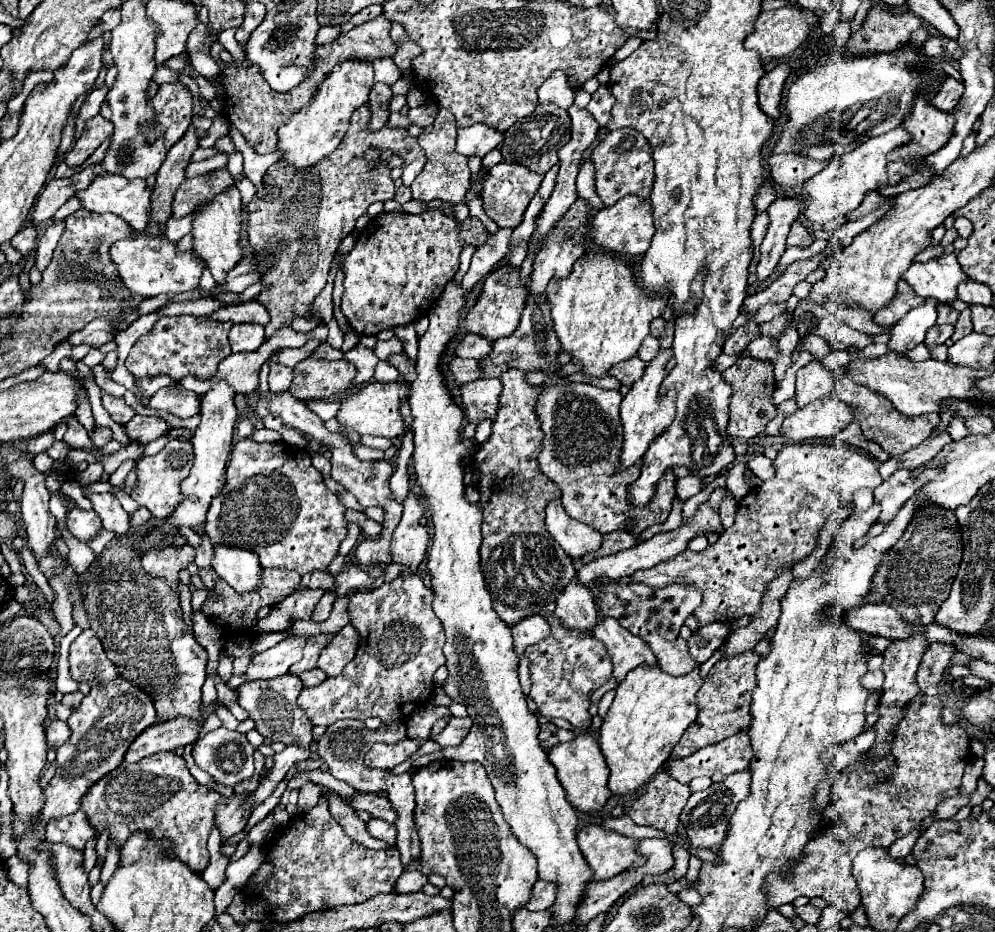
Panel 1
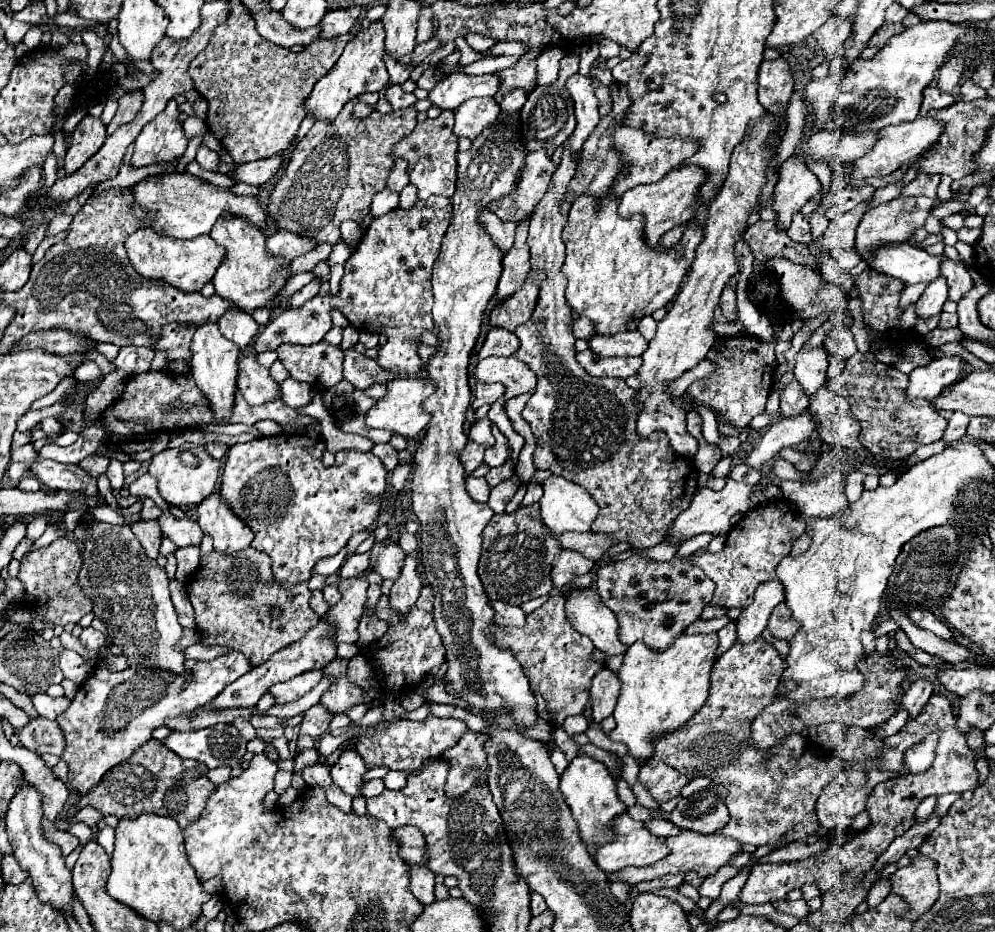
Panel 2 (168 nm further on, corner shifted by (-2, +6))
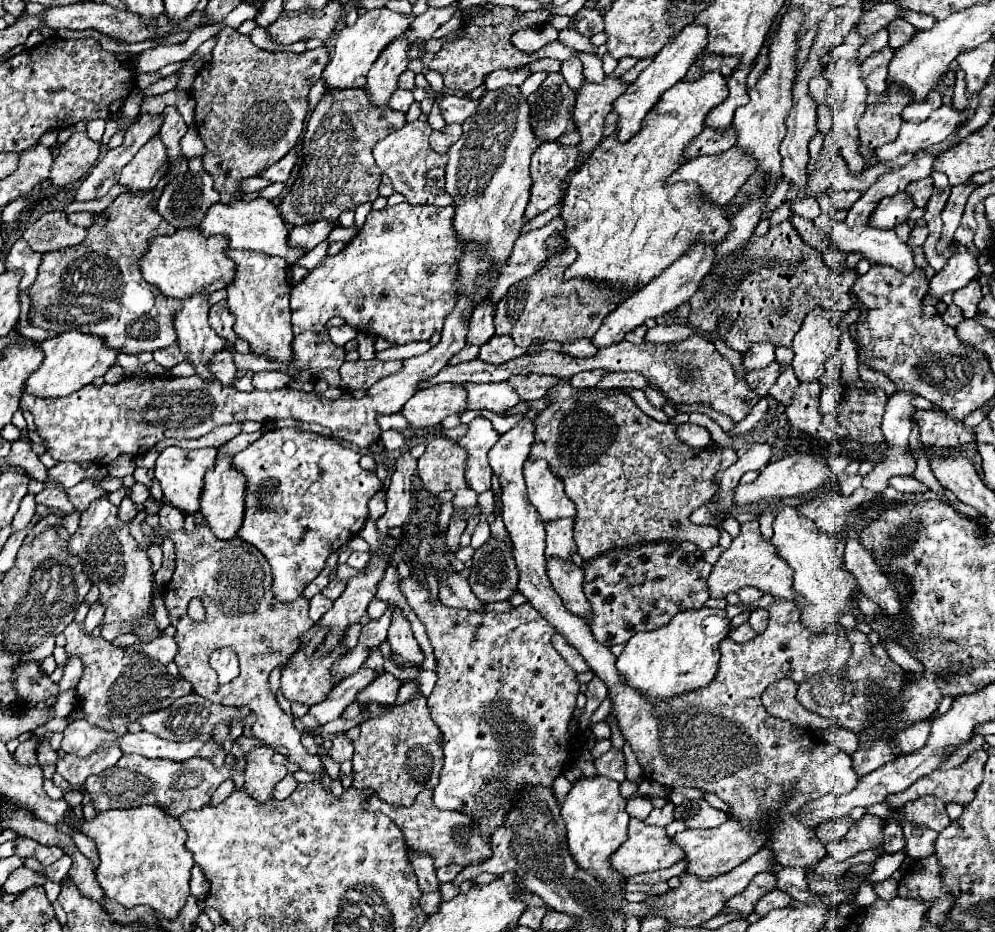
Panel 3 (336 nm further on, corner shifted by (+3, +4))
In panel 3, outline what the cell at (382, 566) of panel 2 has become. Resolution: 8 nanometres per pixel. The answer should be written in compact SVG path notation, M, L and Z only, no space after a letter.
M409 576L407 580L399 578L399 588L403 592L403 596L407 598L407 604L415 610L417 618L425 624L427 628L427 634L429 634L429 640L435 648L435 658L437 658L437 684L435 684L435 690L433 694L427 698L427 704L429 704L429 710L431 710L431 720L439 726L441 734L443 734L443 752L445 752L445 764L443 764L443 770L439 774L439 784L435 788L435 794L433 794L433 802L439 810L463 810L467 812L479 826L481 826L481 834L485 838L489 838L493 834L493 830L497 826L503 824L505 820L505 814L511 810L511 804L513 804L513 796L525 786L525 784L541 784L541 786L551 786L555 776L563 774L563 770L567 768L569 760L572 760L573 756L579 752L579 748L576 746L577 742L574 741L574 735L569 734L569 720L573 716L573 710L575 710L575 696L579 694L579 680L577 680L577 672L559 656L559 652L553 648L551 644L551 638L557 634L557 630L531 606L531 604L523 604L519 608L515 608L513 612L503 612L503 614L497 614L497 612L485 612L485 614L479 614L479 612L467 612L467 610L457 610L457 608L449 608L441 602L435 602L431 604L429 602L429 590L423 588L417 580L413 580L413 576Z

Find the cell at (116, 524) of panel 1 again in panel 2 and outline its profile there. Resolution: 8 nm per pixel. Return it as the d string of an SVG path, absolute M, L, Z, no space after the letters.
M54 460L11 461L7 471L9 477L16 482L24 474L32 472L50 490L80 490L86 492L88 496L98 494L96 480L90 478L90 474L86 474L76 464L60 464Z

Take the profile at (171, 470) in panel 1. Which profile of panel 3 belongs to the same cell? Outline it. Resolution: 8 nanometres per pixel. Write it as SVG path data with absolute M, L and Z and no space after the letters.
M169 446L165 448L157 462L155 462L155 478L161 484L163 490L163 500L183 512L197 512L199 510L199 494L203 488L203 476L209 468L215 464L217 450L215 448L201 448L201 450L183 450Z

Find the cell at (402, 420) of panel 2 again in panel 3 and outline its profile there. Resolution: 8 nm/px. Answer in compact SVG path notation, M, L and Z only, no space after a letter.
M435 384L419 390L413 398L401 408L401 416L407 418L409 430L421 430L435 424L449 414L463 412L467 406L467 392L459 384Z

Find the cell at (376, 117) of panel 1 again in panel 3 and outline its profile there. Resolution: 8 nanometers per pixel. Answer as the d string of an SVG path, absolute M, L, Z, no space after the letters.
M397 88L397 92L393 92L393 96L389 100L389 106L399 112L407 112L411 104L413 104L413 94L409 90L401 90L401 88Z

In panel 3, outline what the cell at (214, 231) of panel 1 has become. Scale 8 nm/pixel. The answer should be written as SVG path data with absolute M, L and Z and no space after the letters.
M231 250L227 256L235 262L235 278L225 286L227 304L235 316L235 334L249 342L255 354L267 354L271 360L287 364L291 360L291 310L289 292L291 284L287 278L289 264L281 256L267 256L249 250Z

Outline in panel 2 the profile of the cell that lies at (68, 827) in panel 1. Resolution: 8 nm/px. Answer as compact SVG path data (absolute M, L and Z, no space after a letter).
M46 818L42 820L42 828L44 828L44 838L58 844L62 848L64 856L68 856L80 844L80 840L76 836L68 834L68 832L62 832L62 830L54 830L54 824L50 820L46 820Z

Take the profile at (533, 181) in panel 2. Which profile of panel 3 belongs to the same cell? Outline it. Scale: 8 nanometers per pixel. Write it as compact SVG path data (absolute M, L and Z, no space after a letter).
M545 142L531 156L531 196L525 210L525 220L545 212L549 206L561 200L561 182L577 164L577 148L559 146L557 142Z

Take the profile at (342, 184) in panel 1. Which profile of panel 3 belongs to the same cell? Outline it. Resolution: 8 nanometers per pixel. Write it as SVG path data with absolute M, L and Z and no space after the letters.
M361 88L333 90L313 110L303 134L303 162L295 182L283 196L279 208L289 226L303 226L315 220L329 220L339 224L339 214L355 210L363 202L373 202L379 192L381 170L373 162L373 146L405 126L405 114L393 112L389 106L377 108L369 104L369 96Z

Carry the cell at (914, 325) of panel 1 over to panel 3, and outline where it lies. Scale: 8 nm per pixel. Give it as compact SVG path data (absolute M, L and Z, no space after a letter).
M959 246L959 250L951 254L945 268L931 278L929 294L941 300L943 294L955 292L955 290L967 286L973 278L977 278L977 274L979 274L977 258L973 254L969 254L965 246Z

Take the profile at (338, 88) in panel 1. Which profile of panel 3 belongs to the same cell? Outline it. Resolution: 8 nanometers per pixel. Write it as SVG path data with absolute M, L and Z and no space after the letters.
M377 8L359 16L359 20L353 26L345 26L337 36L331 62L323 70L325 92L333 92L333 88L365 88L367 72L377 60L379 52L393 38L403 34L411 22L413 22L413 16L403 16L399 12L391 12L389 8Z

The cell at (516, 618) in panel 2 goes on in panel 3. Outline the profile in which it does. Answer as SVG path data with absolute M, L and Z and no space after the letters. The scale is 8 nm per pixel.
M453 574L453 576L441 578L439 600L451 608L467 608L469 612L485 612L483 610L485 604L481 600L477 600L477 596L471 592L469 582L463 574Z

